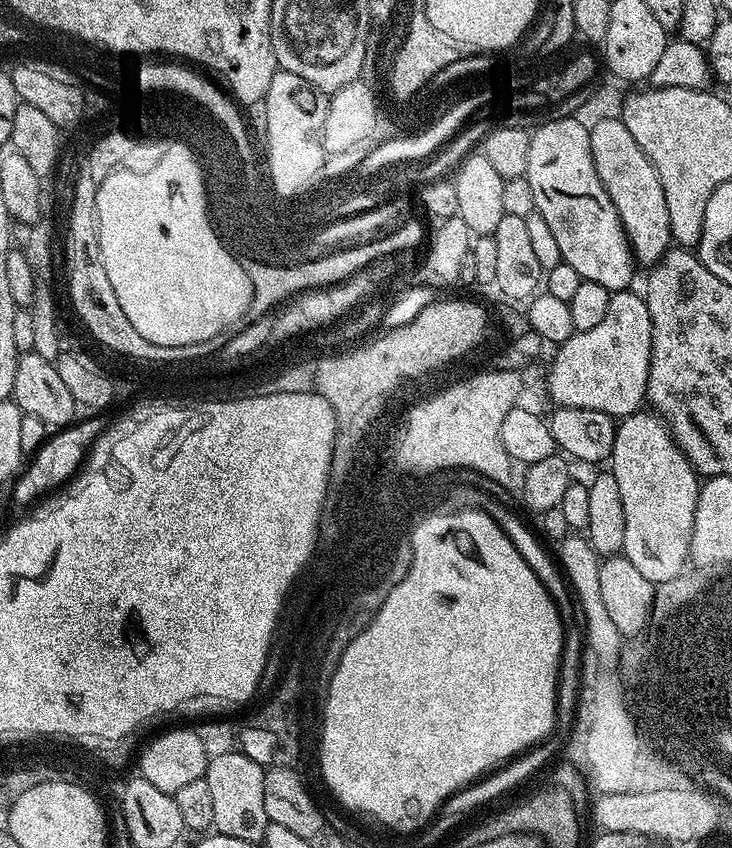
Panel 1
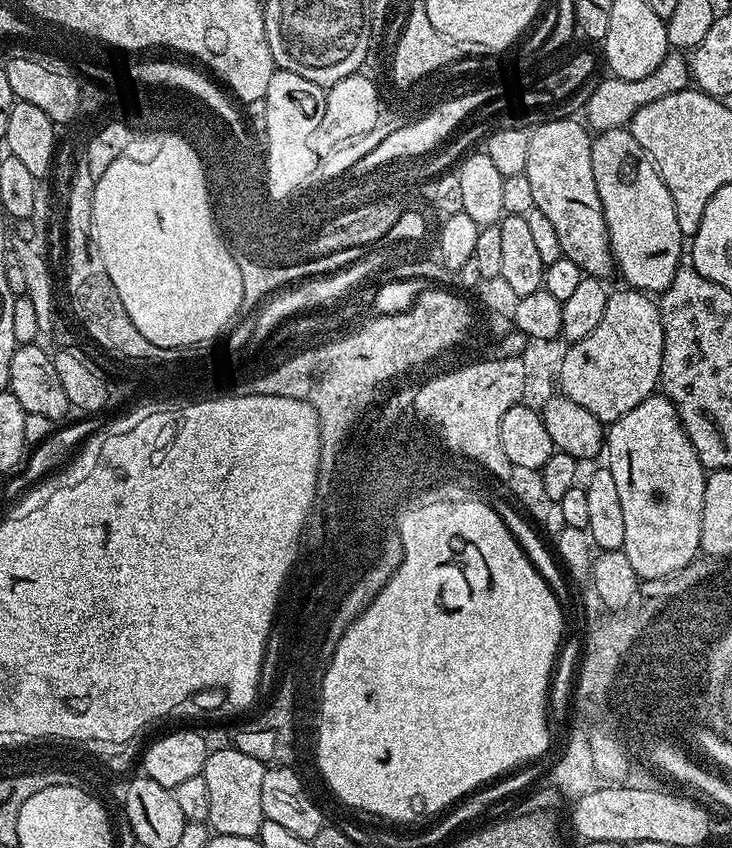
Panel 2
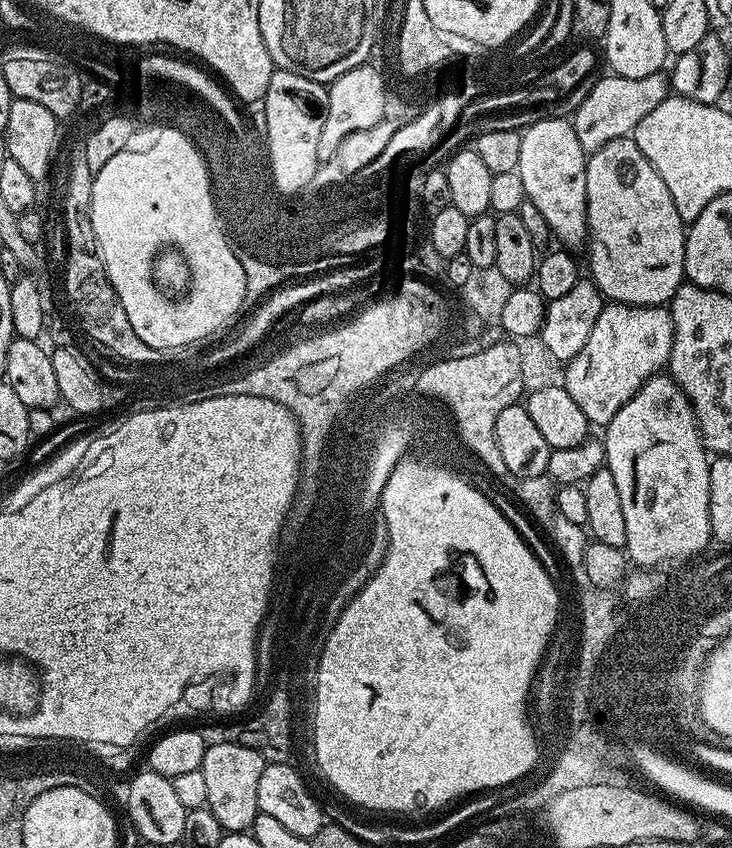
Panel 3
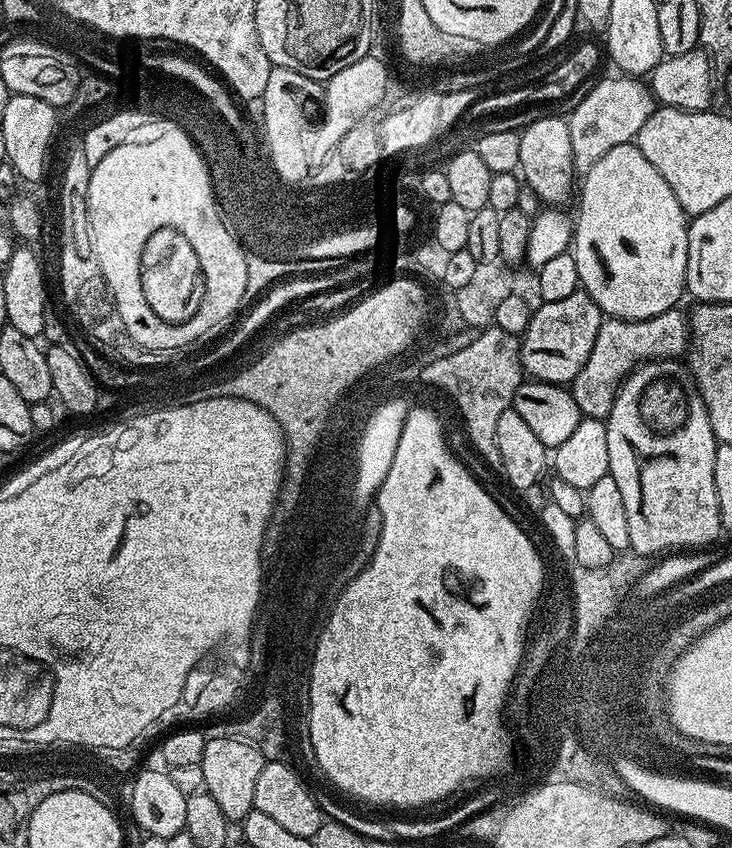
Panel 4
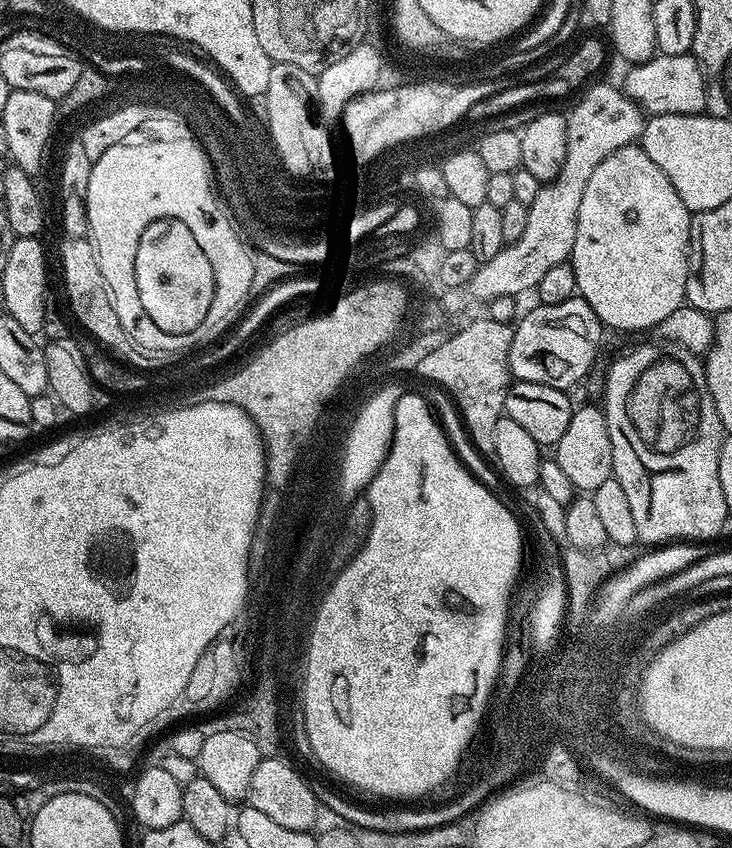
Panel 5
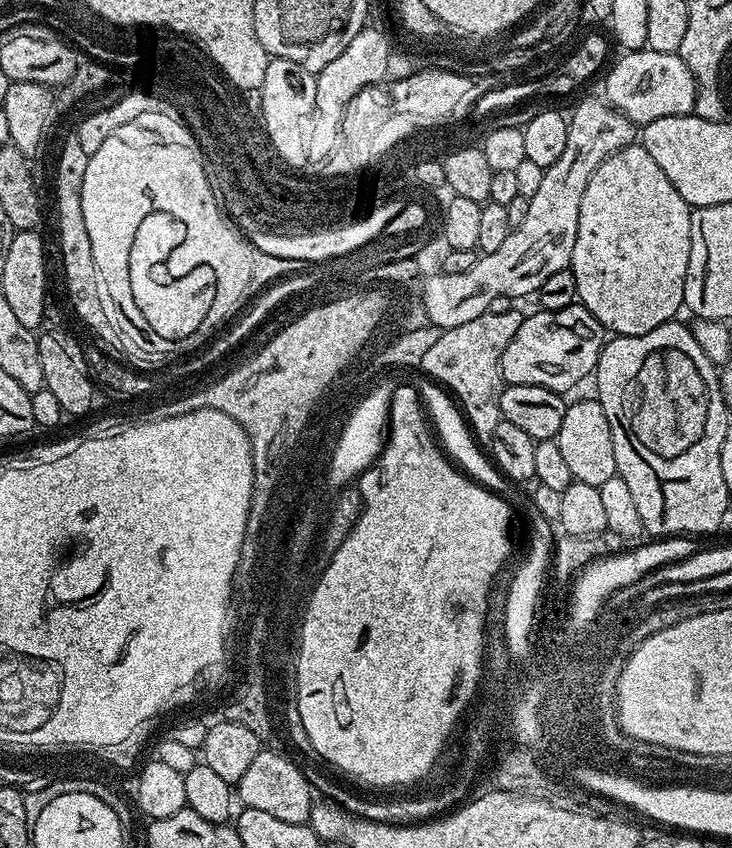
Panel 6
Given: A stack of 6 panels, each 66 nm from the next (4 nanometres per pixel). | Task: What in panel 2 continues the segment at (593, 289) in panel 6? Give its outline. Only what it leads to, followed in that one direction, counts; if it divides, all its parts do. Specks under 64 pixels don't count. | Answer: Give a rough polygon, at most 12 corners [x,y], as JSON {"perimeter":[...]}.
{"perimeter":[[627,128],[590,162],[615,271],[665,292],[686,237],[674,198]]}

